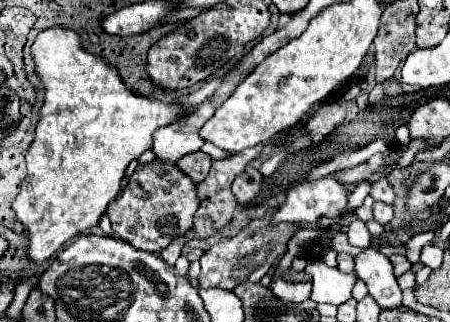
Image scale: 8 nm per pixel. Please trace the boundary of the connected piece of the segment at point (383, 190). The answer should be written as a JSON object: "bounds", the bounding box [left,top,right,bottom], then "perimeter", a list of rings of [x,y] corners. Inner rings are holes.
{"bounds":[371,179,395,203],"perimeter":[[[379,179],[379,181],[375,181],[373,185],[371,185],[371,197],[375,199],[375,201],[381,201],[381,203],[393,203],[393,199],[395,199],[395,193],[393,193],[393,187],[387,183],[387,179]]]}

